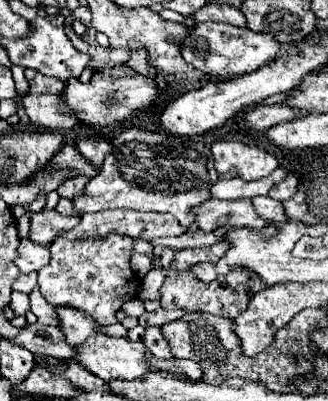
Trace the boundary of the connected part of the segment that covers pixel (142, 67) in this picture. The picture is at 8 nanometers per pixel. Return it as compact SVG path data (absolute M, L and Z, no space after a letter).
M138 49L132 53L131 58L127 61L127 65L131 65L132 69L135 69L137 73L141 75L151 75L150 68L147 63L148 52L146 49Z

